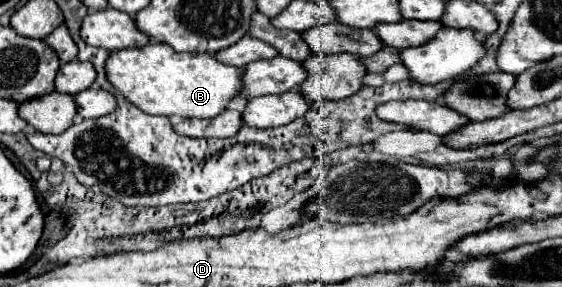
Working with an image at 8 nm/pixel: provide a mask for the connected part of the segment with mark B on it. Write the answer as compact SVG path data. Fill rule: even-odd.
M165 43L121 49L107 61L107 79L139 109L151 115L179 115L209 119L227 109L227 103L239 97L243 89L243 69L219 63L211 53L187 55L171 51Z

